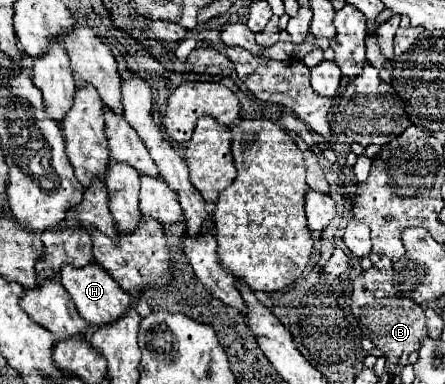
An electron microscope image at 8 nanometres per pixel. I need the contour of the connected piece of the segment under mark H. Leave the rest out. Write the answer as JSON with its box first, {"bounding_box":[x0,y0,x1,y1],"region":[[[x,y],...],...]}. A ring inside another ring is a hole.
{"bounding_box":[61,262,131,326],"region":[[[91,262],[87,266],[83,266],[83,268],[63,264],[63,268],[61,268],[61,284],[71,294],[73,302],[77,306],[77,312],[89,324],[97,324],[97,326],[99,324],[109,324],[113,320],[117,320],[131,306],[131,296],[97,262]]]}

